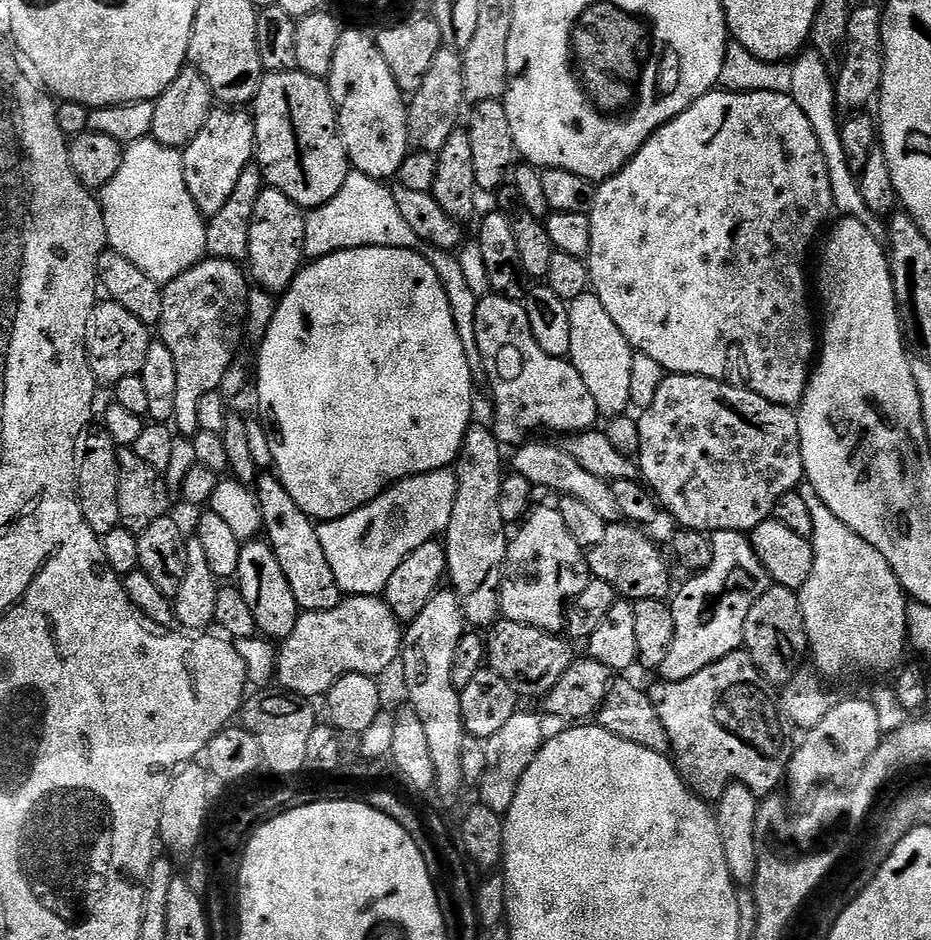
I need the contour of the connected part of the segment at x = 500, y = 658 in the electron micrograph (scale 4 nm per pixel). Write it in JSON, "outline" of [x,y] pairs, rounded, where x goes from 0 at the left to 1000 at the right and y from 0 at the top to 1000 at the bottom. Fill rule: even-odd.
{"outline":[[[534,659],[522,672],[523,710],[527,711],[531,717],[535,717],[535,721],[548,726],[555,741],[583,743],[589,739],[595,726],[604,721],[604,717],[613,709],[617,701],[615,686],[605,680],[602,682],[602,679],[600,676],[583,672],[574,666],[565,666],[561,662]]]}

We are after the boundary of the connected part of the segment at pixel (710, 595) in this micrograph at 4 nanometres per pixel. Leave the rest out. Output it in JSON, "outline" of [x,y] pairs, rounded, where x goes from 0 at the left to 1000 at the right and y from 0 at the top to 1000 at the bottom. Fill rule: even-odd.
{"outline":[[[766,566],[763,570],[766,596],[754,609],[749,609],[737,618],[730,627],[725,627],[721,635],[722,652],[724,653],[724,687],[720,687],[720,696],[715,696],[715,704],[707,713],[710,724],[721,726],[736,723],[750,713],[758,713],[767,704],[780,700],[786,694],[796,693],[799,684],[799,667],[801,653],[806,653],[806,645],[827,623],[825,607],[818,598],[814,598],[814,589],[810,589],[807,573],[797,566]]]}

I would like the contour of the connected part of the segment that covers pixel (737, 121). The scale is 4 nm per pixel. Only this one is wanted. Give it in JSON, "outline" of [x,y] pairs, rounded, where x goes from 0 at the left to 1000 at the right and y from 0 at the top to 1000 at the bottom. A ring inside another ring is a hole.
{"outline":[[[766,96],[759,98],[754,104],[750,104],[736,119],[724,124],[719,132],[711,133],[685,160],[685,164],[681,164],[681,168],[669,181],[664,185],[660,185],[655,190],[648,193],[641,199],[638,219],[634,227],[636,232],[634,236],[634,266],[629,273],[634,306],[638,314],[647,321],[647,326],[651,326],[651,334],[655,334],[655,338],[660,338],[660,347],[664,347],[664,351],[668,351],[668,355],[677,363],[680,371],[690,377],[698,377],[698,381],[702,381],[702,385],[707,385],[713,390],[714,397],[733,400],[757,400],[764,404],[772,404],[779,399],[777,396],[782,391],[782,378],[785,377],[786,369],[795,370],[796,377],[799,378],[799,400],[803,403],[800,404],[802,412],[807,413],[809,417],[813,417],[818,423],[823,423],[832,430],[855,432],[864,424],[864,417],[868,414],[870,397],[879,379],[879,353],[878,350],[876,353],[872,350],[872,328],[868,324],[868,289],[864,286],[864,280],[868,277],[868,267],[871,266],[872,259],[875,257],[876,250],[881,247],[881,241],[885,237],[887,237],[886,239],[890,237],[889,229],[895,229],[895,226],[892,187],[888,184],[887,169],[883,166],[883,159],[879,153],[878,144],[874,143],[874,135],[870,134],[869,127],[863,121],[857,110],[851,106],[847,100]]]}

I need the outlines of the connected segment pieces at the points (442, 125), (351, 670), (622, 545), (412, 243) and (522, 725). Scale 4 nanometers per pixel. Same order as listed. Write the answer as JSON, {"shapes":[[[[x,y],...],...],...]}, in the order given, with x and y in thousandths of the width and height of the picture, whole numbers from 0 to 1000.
{"shapes":[[[[474,50],[470,57],[466,57],[466,66],[462,66],[462,74],[458,74],[458,83],[453,83],[453,87],[449,91],[447,98],[441,99],[438,112],[438,152],[446,161],[449,162],[467,162],[475,160],[475,154],[479,152],[479,147],[483,147],[483,143],[491,139],[493,130],[496,128],[496,119],[494,123],[494,114],[499,114],[498,97],[496,96],[496,70],[498,69],[498,61],[493,54],[487,53],[484,50]]],[[[374,634],[365,643],[348,651],[323,650],[318,656],[316,670],[300,686],[301,699],[295,699],[295,727],[315,740],[347,741],[366,719],[389,717],[405,720],[408,715],[426,705],[432,698],[432,664],[408,634]]],[[[673,555],[654,556],[647,577],[642,577],[642,581],[633,583],[629,587],[633,610],[641,617],[655,619],[663,635],[680,640],[694,636],[712,638],[723,624],[722,613],[718,610],[718,600],[713,597],[712,589],[692,566],[695,565]]],[[[381,181],[375,182],[367,202],[344,221],[330,227],[325,271],[331,274],[352,272],[357,268],[381,264],[446,264],[452,263],[449,249],[432,233],[423,203],[416,195],[397,189]]],[[[563,755],[555,756],[554,761],[548,764],[548,768],[544,768],[544,772],[539,772],[539,777],[535,777],[535,781],[527,783],[520,791],[522,823],[518,823],[513,835],[515,854],[526,857],[526,862],[532,864],[545,866],[548,853],[552,853],[552,845],[556,845],[556,832],[561,832],[561,823],[565,823],[569,811],[574,811],[584,788],[580,762],[570,762]]]]}

